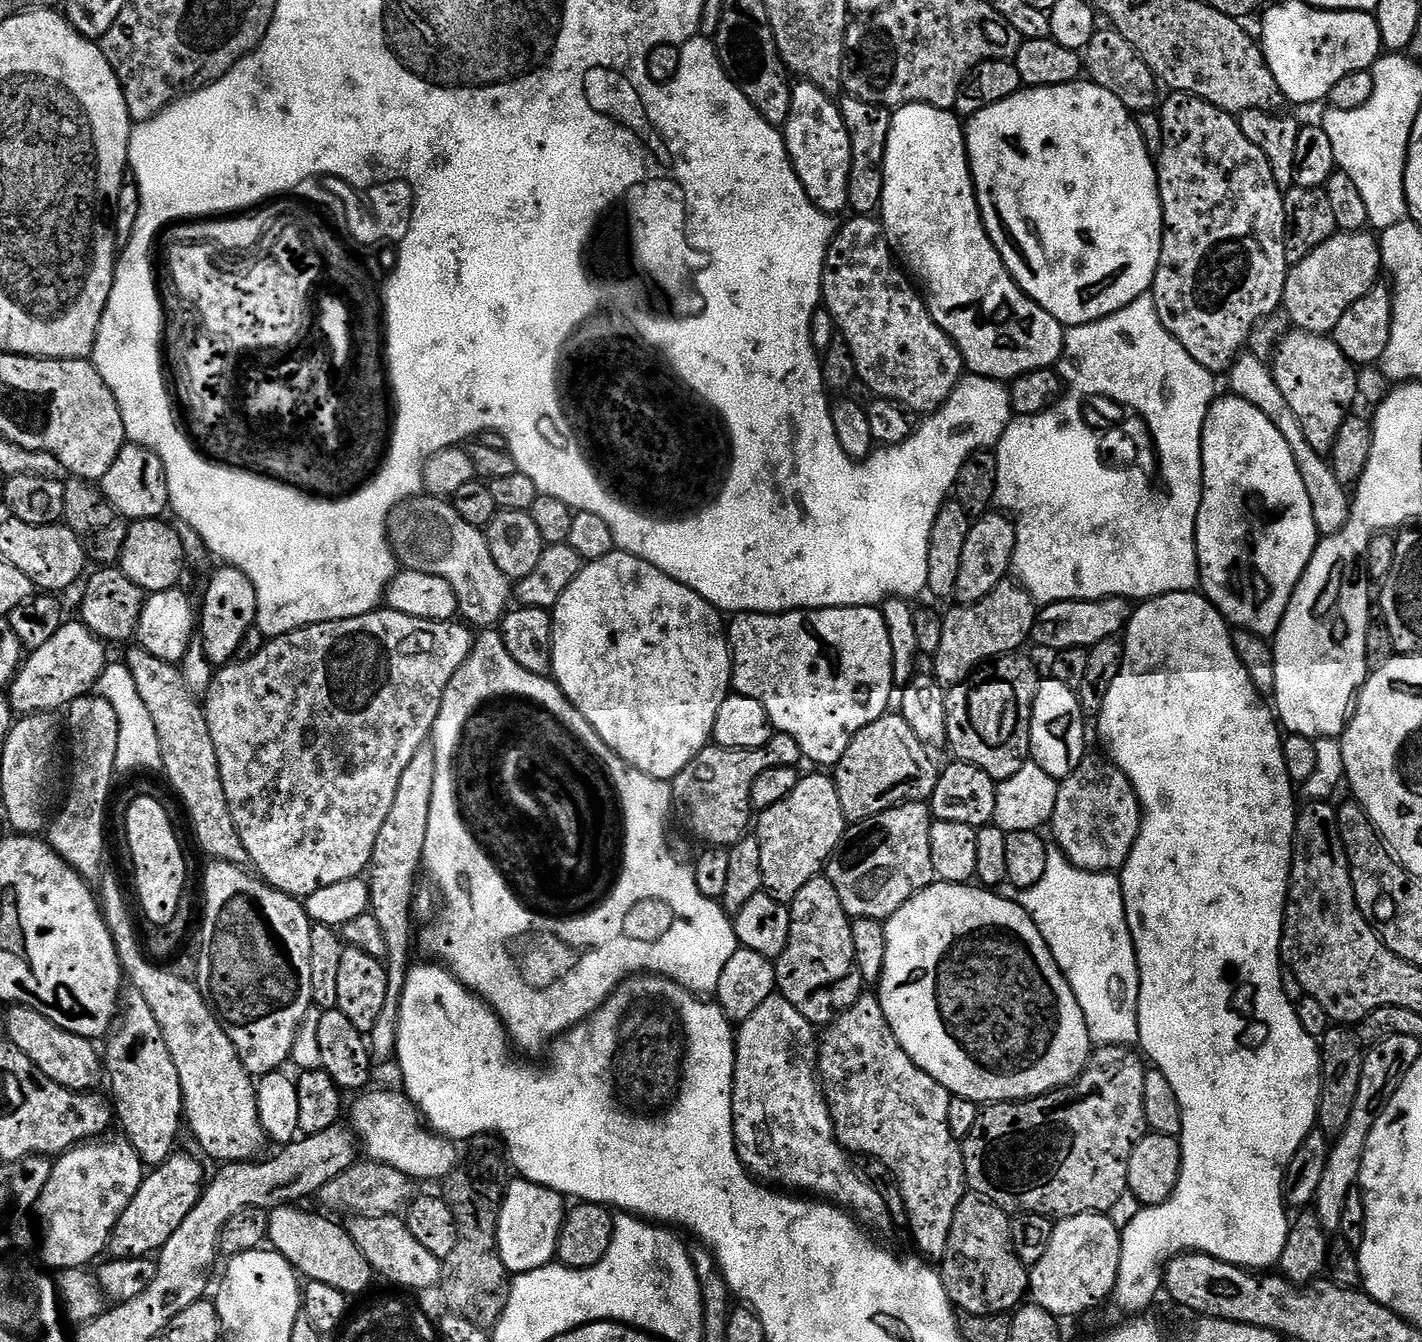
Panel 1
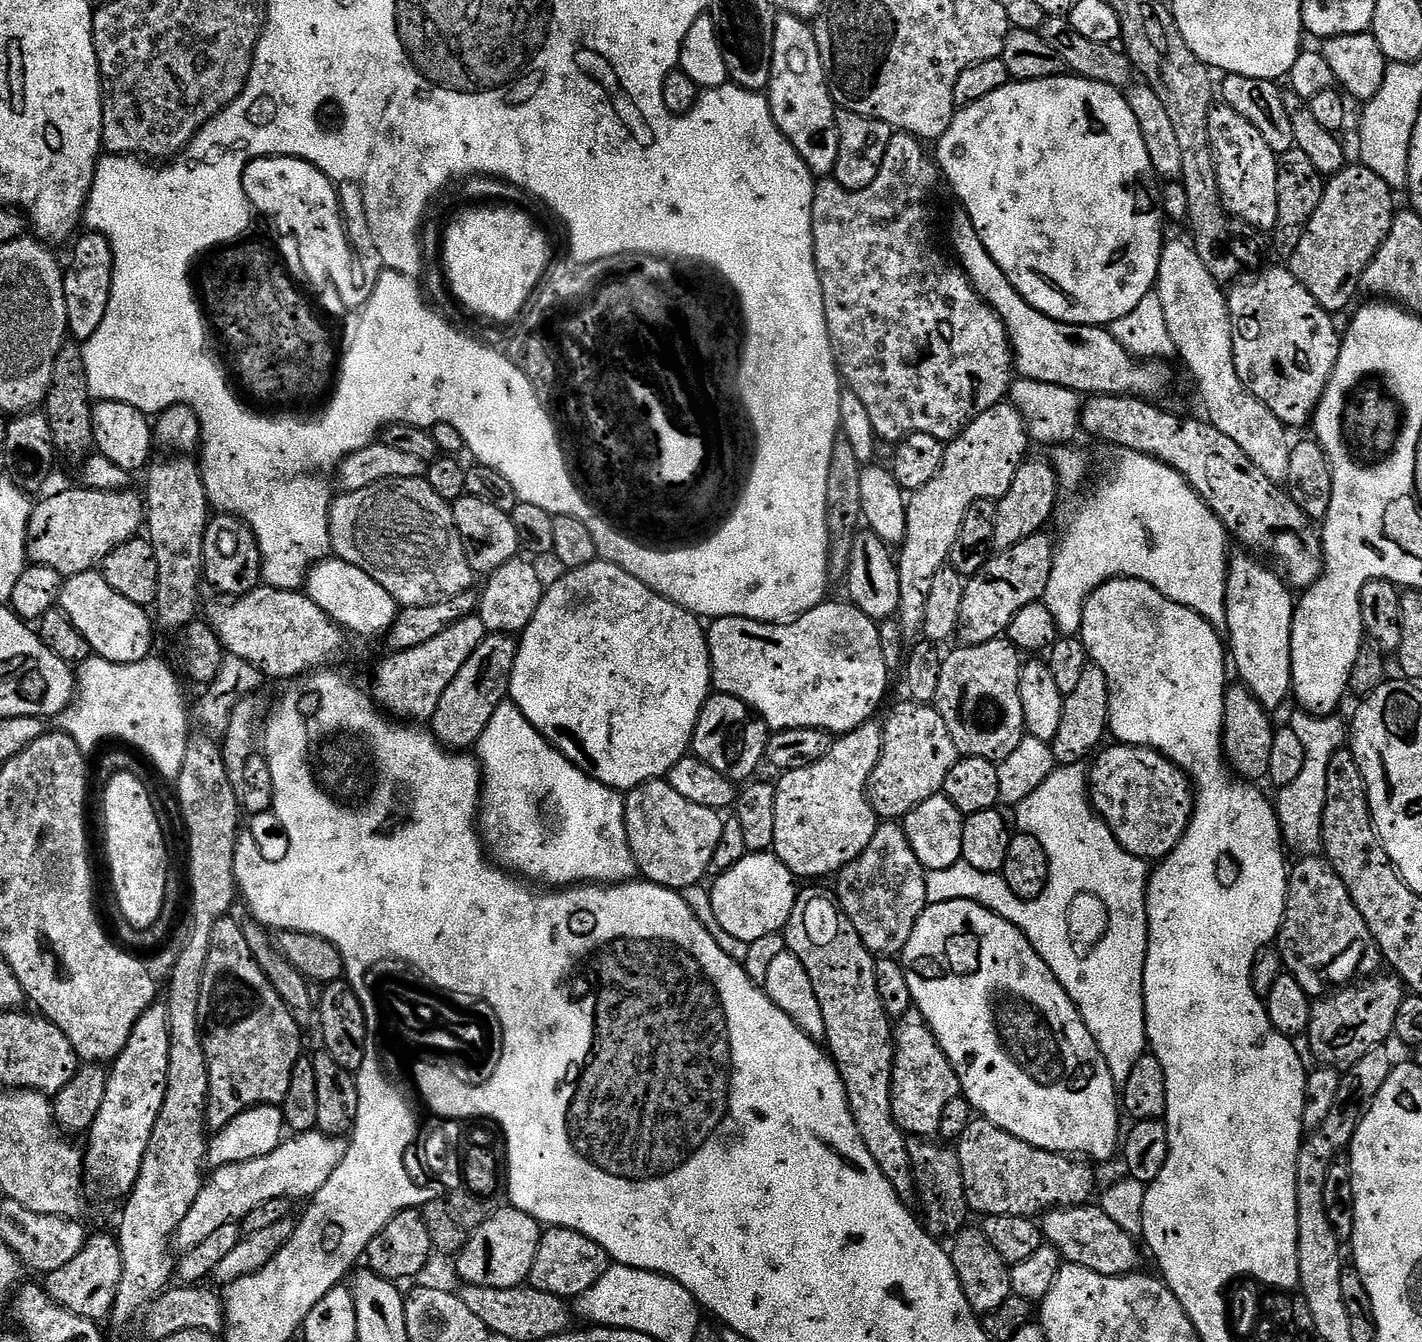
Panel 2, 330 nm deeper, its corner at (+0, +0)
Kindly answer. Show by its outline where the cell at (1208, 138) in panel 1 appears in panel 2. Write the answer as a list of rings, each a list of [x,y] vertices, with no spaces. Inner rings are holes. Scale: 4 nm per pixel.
[[[1227,106],[1213,107],[1208,119],[1210,146],[1218,170],[1218,186],[1224,210],[1243,220],[1249,228],[1271,233],[1278,218],[1278,156],[1266,146],[1266,138],[1250,126],[1238,110]]]

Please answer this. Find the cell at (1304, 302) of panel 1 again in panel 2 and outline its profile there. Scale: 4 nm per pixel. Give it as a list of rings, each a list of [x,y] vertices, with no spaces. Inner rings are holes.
[[[1359,162],[1349,163],[1325,183],[1322,202],[1310,218],[1298,250],[1290,257],[1290,271],[1328,313],[1353,307],[1352,299],[1361,291],[1366,266],[1386,242],[1396,217],[1398,205],[1392,196],[1394,190],[1388,183]]]

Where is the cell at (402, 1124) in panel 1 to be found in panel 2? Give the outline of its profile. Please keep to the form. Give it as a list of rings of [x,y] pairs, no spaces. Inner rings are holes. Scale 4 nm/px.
[[[319,1130],[302,1132],[291,1138],[281,1142],[270,1154],[215,1169],[212,1177],[203,1181],[198,1198],[194,1206],[190,1206],[186,1218],[182,1218],[174,1235],[175,1247],[177,1244],[181,1253],[190,1251],[206,1242],[218,1226],[243,1221],[244,1216],[250,1214],[254,1206],[262,1206],[262,1202],[274,1198],[299,1202],[303,1196],[315,1196],[348,1153],[347,1143],[341,1137],[325,1136]]]

